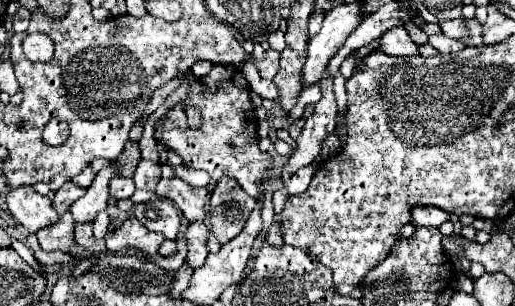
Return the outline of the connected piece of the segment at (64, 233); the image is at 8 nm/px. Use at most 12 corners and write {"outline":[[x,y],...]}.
{"outline":[[71,211],[37,231],[43,251],[75,247]]}

